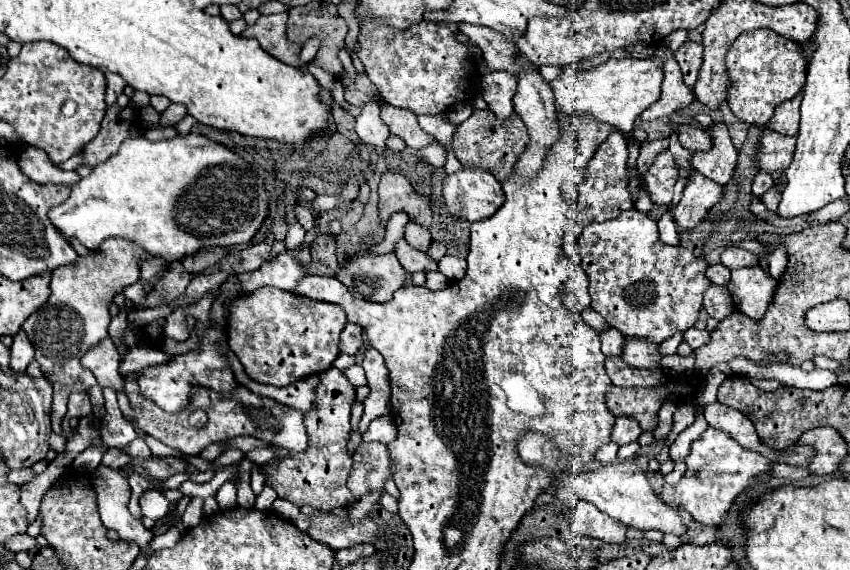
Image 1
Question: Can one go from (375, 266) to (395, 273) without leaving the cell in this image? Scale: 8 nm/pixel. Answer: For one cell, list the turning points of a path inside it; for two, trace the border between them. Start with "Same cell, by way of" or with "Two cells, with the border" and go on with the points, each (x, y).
Same cell, by way of (386, 272)

